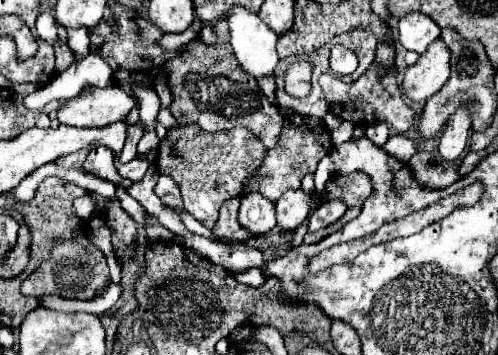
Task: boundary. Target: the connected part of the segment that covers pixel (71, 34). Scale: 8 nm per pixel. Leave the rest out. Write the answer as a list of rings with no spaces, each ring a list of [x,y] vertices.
[[[77,29],[77,31],[67,31],[67,45],[71,47],[71,51],[75,53],[75,59],[83,59],[85,55],[89,55],[89,33],[87,29]]]

